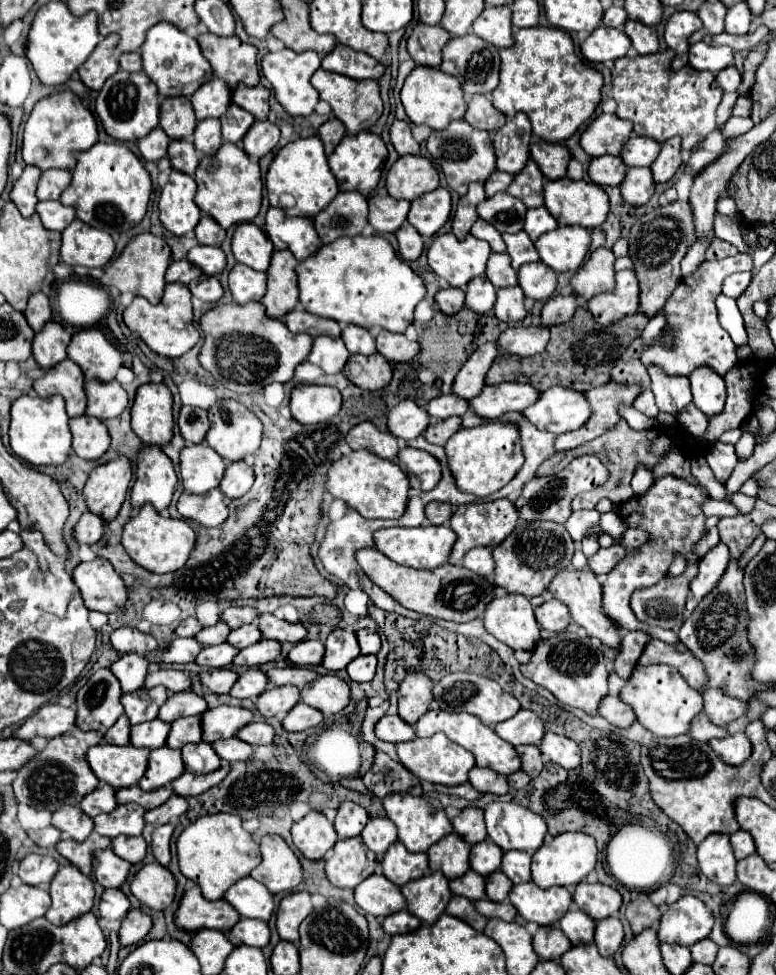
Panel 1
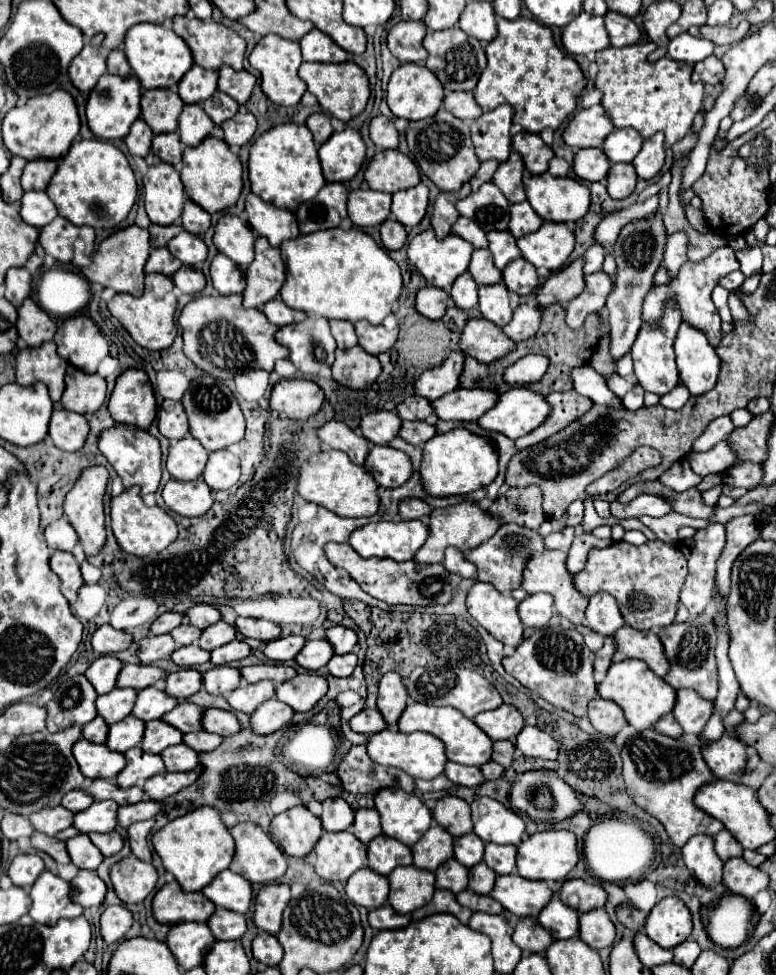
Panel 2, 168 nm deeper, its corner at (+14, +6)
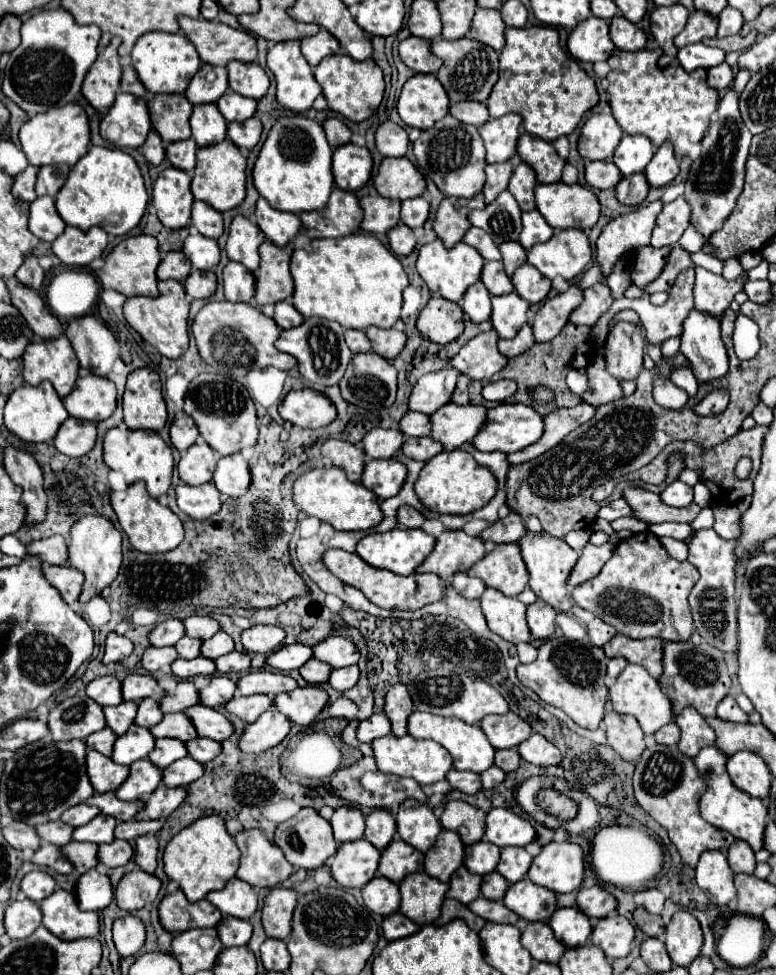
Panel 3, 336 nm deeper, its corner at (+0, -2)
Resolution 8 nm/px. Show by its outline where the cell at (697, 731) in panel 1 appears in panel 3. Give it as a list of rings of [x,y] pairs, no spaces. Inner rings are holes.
[[[669,723],[667,727],[661,727],[655,733],[657,743],[663,743],[663,745],[677,745],[679,743],[679,737],[681,737],[681,731],[679,731],[677,723]]]

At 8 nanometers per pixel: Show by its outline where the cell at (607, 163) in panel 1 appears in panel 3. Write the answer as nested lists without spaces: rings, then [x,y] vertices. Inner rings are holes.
[[[587,161],[585,181],[595,189],[613,189],[621,179],[621,173],[613,161]]]

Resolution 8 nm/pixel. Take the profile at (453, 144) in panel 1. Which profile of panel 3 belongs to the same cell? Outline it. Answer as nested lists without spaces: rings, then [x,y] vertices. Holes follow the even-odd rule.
[[[453,115],[443,117],[431,129],[421,131],[419,139],[413,143],[413,153],[419,161],[419,169],[425,177],[435,181],[439,191],[447,197],[471,199],[485,185],[485,147],[479,129],[457,121]]]

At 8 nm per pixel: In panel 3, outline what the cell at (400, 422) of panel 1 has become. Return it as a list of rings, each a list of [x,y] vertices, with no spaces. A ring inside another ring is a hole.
[[[375,427],[363,437],[363,449],[371,459],[389,459],[401,449],[403,441],[405,437],[399,429]]]

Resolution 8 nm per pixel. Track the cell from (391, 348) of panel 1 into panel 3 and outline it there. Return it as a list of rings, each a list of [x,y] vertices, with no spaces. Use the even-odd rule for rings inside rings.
[[[369,327],[365,333],[367,333],[369,341],[371,341],[373,351],[383,355],[387,361],[395,359],[401,353],[401,349],[405,347],[405,333],[401,333],[401,331]]]

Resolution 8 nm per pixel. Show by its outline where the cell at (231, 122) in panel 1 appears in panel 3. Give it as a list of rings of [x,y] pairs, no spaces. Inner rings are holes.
[[[227,91],[223,95],[223,99],[219,99],[217,107],[223,113],[223,117],[227,119],[227,123],[233,123],[233,121],[245,121],[245,119],[253,117],[257,101],[247,99],[243,95],[235,95],[233,91]]]

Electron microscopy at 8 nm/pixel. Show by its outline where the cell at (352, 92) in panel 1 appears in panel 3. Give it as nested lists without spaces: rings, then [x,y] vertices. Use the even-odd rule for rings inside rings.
[[[341,53],[327,57],[323,63],[315,67],[315,79],[323,89],[329,109],[335,113],[341,113],[353,123],[361,123],[369,119],[383,101],[383,89],[385,89],[383,71],[375,65],[373,59],[355,61],[349,55],[341,55]]]

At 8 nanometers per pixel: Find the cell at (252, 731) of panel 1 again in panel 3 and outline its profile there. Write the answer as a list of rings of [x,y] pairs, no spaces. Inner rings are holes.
[[[191,707],[191,711],[185,711],[185,715],[195,721],[195,727],[199,731],[199,737],[207,737],[213,741],[225,741],[233,735],[235,727],[233,723],[219,711],[211,707]]]

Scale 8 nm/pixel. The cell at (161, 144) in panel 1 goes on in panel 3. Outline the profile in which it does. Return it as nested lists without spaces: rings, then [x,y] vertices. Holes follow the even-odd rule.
[[[155,131],[147,135],[147,141],[143,143],[143,155],[151,165],[159,165],[165,159],[165,143]]]

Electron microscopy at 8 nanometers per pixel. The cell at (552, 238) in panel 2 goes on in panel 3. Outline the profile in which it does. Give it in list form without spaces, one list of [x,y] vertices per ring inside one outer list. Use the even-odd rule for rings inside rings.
[[[581,229],[557,231],[549,241],[527,251],[527,261],[535,265],[547,279],[555,279],[559,275],[567,281],[573,281],[585,271],[589,259],[589,239]]]

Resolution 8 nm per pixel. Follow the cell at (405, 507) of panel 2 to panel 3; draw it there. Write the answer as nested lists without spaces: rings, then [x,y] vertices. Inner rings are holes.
[[[399,507],[397,519],[399,519],[399,525],[409,527],[409,529],[417,529],[417,527],[421,527],[427,521],[425,515],[421,511],[413,509],[413,507]]]

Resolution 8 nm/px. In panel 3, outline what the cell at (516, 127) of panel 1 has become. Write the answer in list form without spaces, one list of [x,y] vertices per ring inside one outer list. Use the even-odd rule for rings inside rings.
[[[509,113],[499,119],[489,119],[479,127],[487,149],[487,163],[503,163],[517,155],[517,139],[521,135],[521,115]]]

